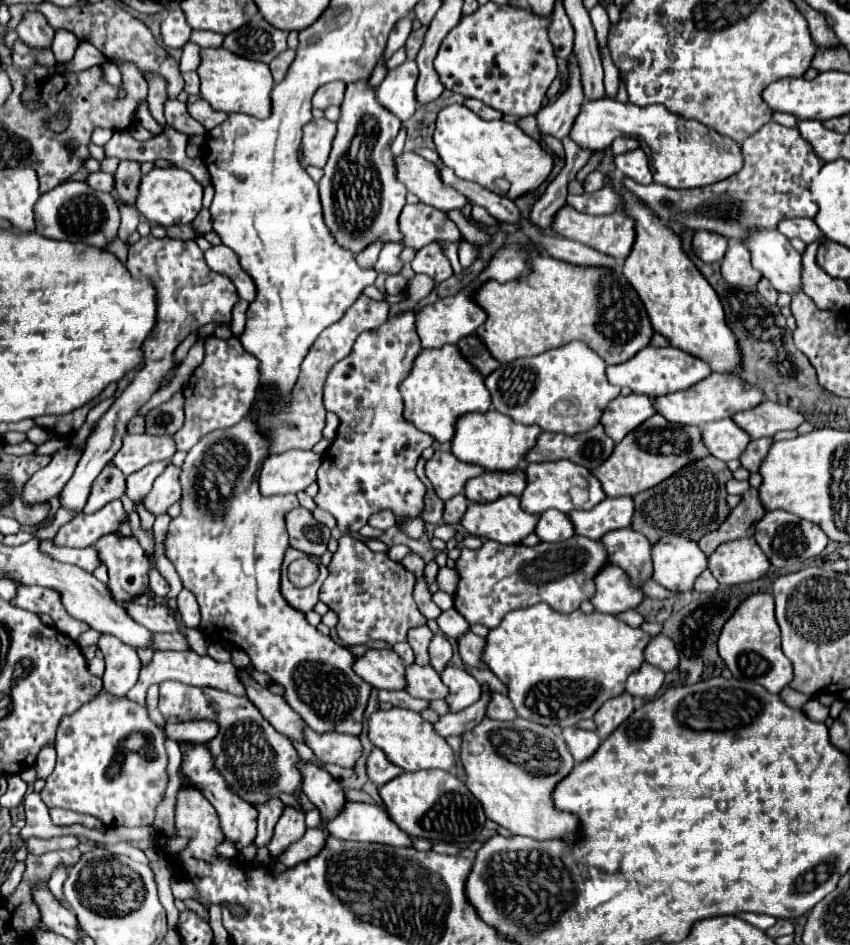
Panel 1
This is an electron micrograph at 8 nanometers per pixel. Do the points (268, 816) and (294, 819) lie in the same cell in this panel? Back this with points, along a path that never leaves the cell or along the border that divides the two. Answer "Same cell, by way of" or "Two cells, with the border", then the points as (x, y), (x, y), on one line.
Two cells, with the border (267, 846), (270, 843), (270, 840), (272, 839), (274, 828), (276, 827), (276, 824), (279, 822), (281, 811), (283, 811), (285, 806)

